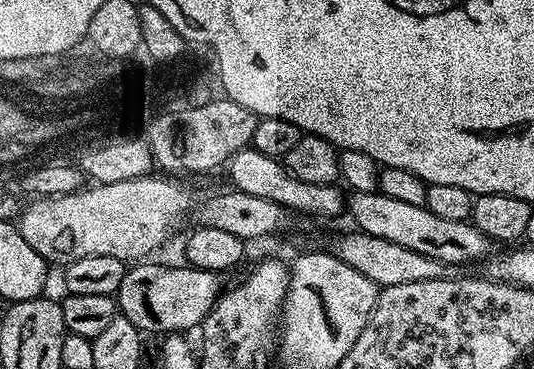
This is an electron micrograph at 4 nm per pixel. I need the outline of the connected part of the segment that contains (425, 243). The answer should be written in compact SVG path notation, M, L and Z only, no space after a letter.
M379 190L372 193L353 192L348 199L348 215L354 218L353 226L357 230L372 237L384 237L384 241L404 245L404 249L424 253L424 257L432 257L432 261L449 263L455 269L461 268L461 263L481 264L491 254L491 239L484 237L484 233L480 233L480 229L476 229L473 223L444 221L444 217L436 217L436 213L432 213L425 206L395 201L393 197L383 195Z

